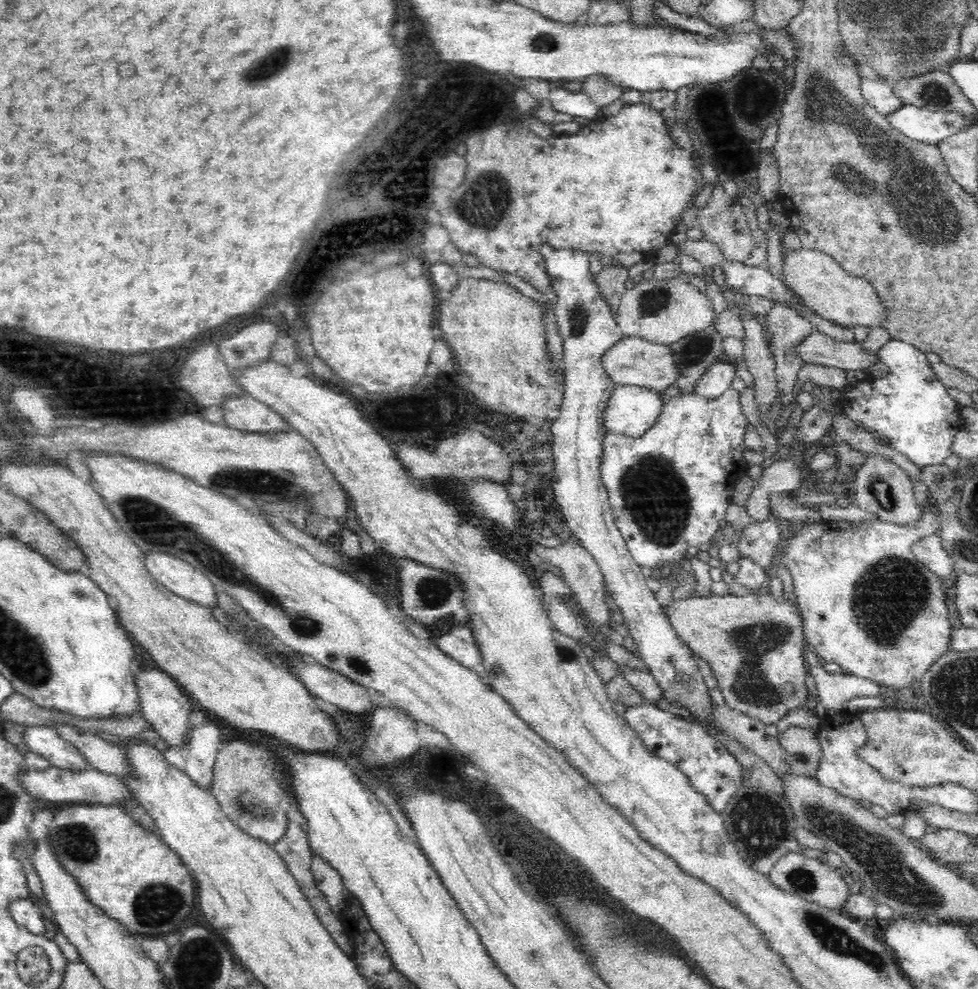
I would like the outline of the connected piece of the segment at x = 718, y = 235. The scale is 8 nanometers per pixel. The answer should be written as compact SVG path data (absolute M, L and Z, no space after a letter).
M721 183L714 186L706 205L698 208L697 213L696 225L703 233L704 238L718 244L722 249L725 260L745 262L750 258L750 254L754 250L754 237L752 237L748 220L737 199L729 196Z

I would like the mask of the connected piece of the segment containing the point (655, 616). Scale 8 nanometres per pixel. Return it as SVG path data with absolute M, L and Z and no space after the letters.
M542 244L540 254L546 263L546 273L550 277L552 293L556 303L542 302L542 325L546 337L546 358L551 362L551 372L564 391L561 411L553 425L552 449L555 458L555 474L552 481L555 501L560 505L563 516L570 530L577 537L584 548L598 561L600 569L605 576L605 594L611 607L618 607L625 620L625 625L630 629L630 637L637 644L639 657L644 661L646 670L654 677L658 686L663 691L663 699L672 704L676 709L684 709L693 722L707 726L707 730L716 727L718 731L727 733L723 726L719 726L713 718L716 706L709 694L709 685L703 675L704 664L696 658L690 647L682 642L674 631L672 624L660 605L657 596L648 589L646 578L640 567L632 557L626 546L626 541L620 529L614 524L610 497L606 485L601 478L601 460L603 455L603 440L607 435L604 430L603 412L606 410L615 384L602 367L602 354L618 341L622 340L615 314L602 296L597 280L590 273L590 254L577 248L554 248L551 244Z

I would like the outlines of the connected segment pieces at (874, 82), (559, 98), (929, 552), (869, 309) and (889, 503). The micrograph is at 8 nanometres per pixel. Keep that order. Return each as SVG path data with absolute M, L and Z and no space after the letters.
M875 76L861 78L861 92L864 99L884 116L901 108L903 104L894 95L892 84Z
M562 88L551 90L550 105L556 113L560 112L572 117L580 117L588 120L598 118L599 108L583 91L567 92Z
M940 530L915 542L911 551L923 567L940 576L942 580L959 573L956 570L956 563L943 549Z
M802 248L784 253L784 280L789 288L802 297L806 306L815 310L822 318L830 320L844 329L857 326L868 329L885 328L887 308L882 304L878 291L867 278L848 274L833 256L819 250Z
M874 453L857 469L855 505L872 514L874 520L889 522L891 526L915 527L921 519L923 506L916 502L910 475L896 463Z

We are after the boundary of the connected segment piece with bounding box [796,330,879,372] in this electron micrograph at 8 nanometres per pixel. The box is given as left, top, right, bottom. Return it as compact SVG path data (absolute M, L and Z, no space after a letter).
M817 330L800 340L796 346L796 355L805 364L818 364L846 372L867 370L873 363L879 362L877 355L866 353L857 341L838 342Z

